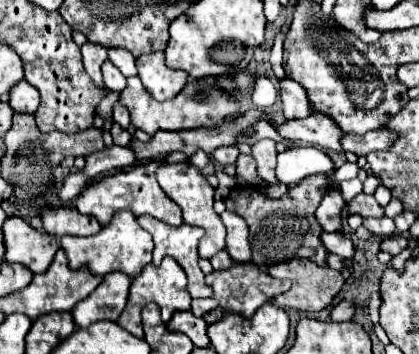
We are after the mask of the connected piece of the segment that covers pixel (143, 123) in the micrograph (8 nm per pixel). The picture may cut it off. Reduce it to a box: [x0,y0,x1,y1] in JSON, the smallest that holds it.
[119,77,237,135]

